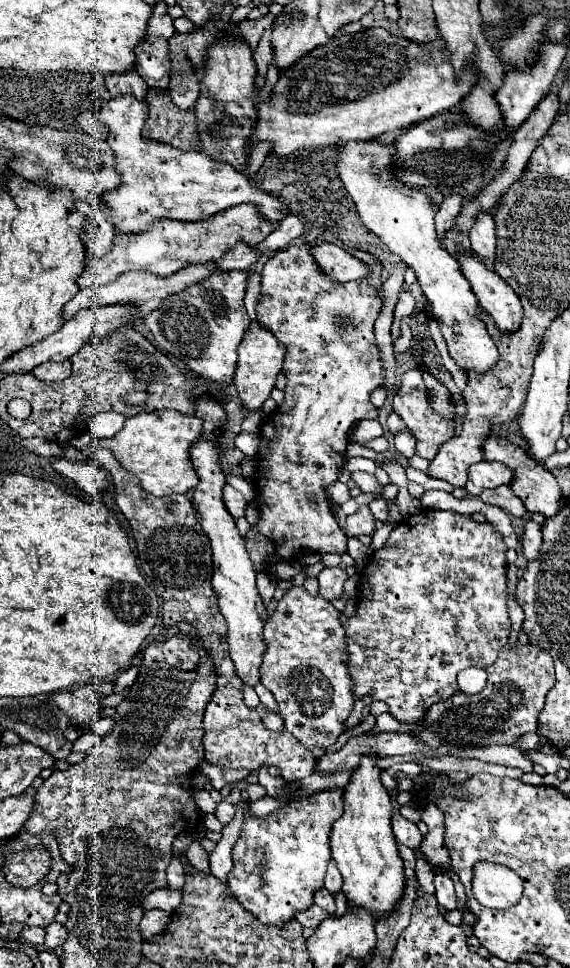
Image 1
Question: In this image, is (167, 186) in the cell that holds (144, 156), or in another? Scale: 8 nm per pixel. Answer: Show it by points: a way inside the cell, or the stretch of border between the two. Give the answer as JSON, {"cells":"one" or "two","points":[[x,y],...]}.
{"cells":"one","points":[[157,173]]}

